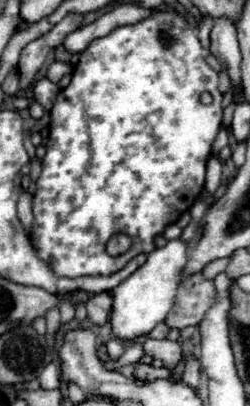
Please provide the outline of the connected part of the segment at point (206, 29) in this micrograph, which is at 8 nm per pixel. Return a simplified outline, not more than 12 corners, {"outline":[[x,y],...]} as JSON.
{"outline":[[205,17],[199,25],[199,41],[209,47],[213,19]]}

